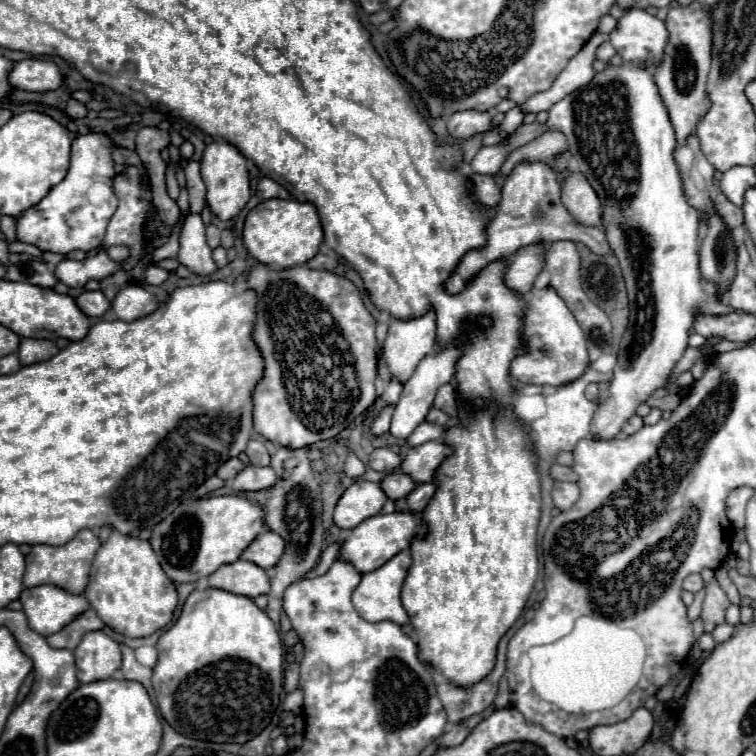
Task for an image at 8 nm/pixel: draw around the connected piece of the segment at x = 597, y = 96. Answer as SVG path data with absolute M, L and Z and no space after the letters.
M622 63L618 67L606 65L594 79L566 95L562 101L550 107L548 127L562 129L568 137L568 151L578 161L580 173L588 179L602 203L602 227L610 249L618 257L630 299L630 325L620 341L618 365L610 381L610 395L598 405L590 433L594 439L614 439L622 425L636 415L638 405L648 397L664 389L670 381L674 365L680 361L688 347L688 335L700 315L727 315L734 311L728 306L710 300L702 289L702 277L698 269L700 247L700 211L692 207L684 195L684 183L674 159L676 135L670 123L668 111L654 83L652 71Z

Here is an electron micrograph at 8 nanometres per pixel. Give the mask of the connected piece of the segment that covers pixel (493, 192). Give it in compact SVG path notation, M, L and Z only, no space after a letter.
M470 175L470 181L474 181L474 195L478 203L482 203L488 209L498 207L500 187L492 175Z

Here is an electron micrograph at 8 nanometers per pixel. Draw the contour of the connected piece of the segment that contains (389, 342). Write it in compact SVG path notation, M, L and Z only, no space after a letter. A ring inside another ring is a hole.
M434 311L414 321L392 321L384 341L384 361L396 383L406 383L418 363L436 349L436 315Z

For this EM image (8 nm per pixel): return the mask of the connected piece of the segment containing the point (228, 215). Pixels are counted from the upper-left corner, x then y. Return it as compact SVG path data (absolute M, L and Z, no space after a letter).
M214 141L214 143L206 145L200 166L202 179L208 189L206 201L208 201L208 207L212 209L212 213L222 221L236 217L250 199L250 177L248 177L248 169L246 169L246 157L234 145L226 143L226 141Z

